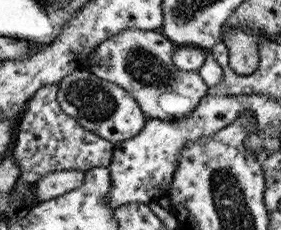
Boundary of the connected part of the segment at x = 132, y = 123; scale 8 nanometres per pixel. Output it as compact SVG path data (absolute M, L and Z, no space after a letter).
M80 68L63 77L57 85L55 98L66 115L73 117L92 133L98 134L98 137L112 143L120 143L137 136L148 118L131 93L110 81L98 79L88 69Z

